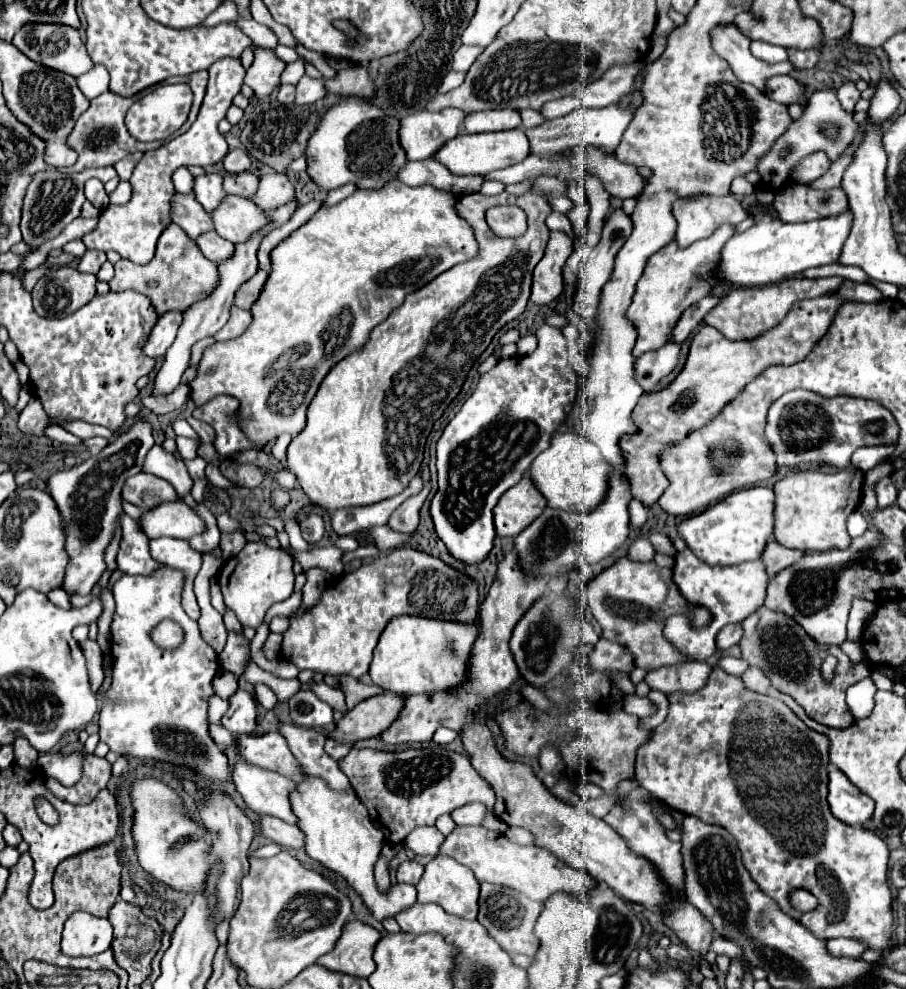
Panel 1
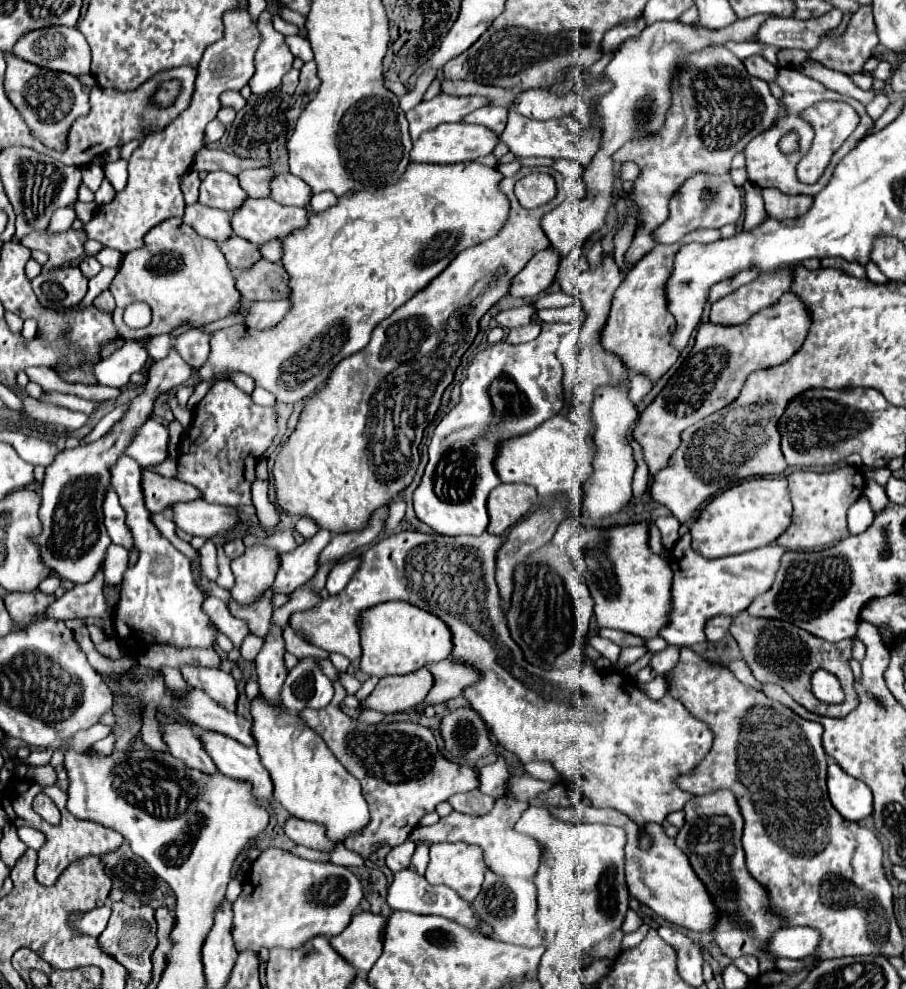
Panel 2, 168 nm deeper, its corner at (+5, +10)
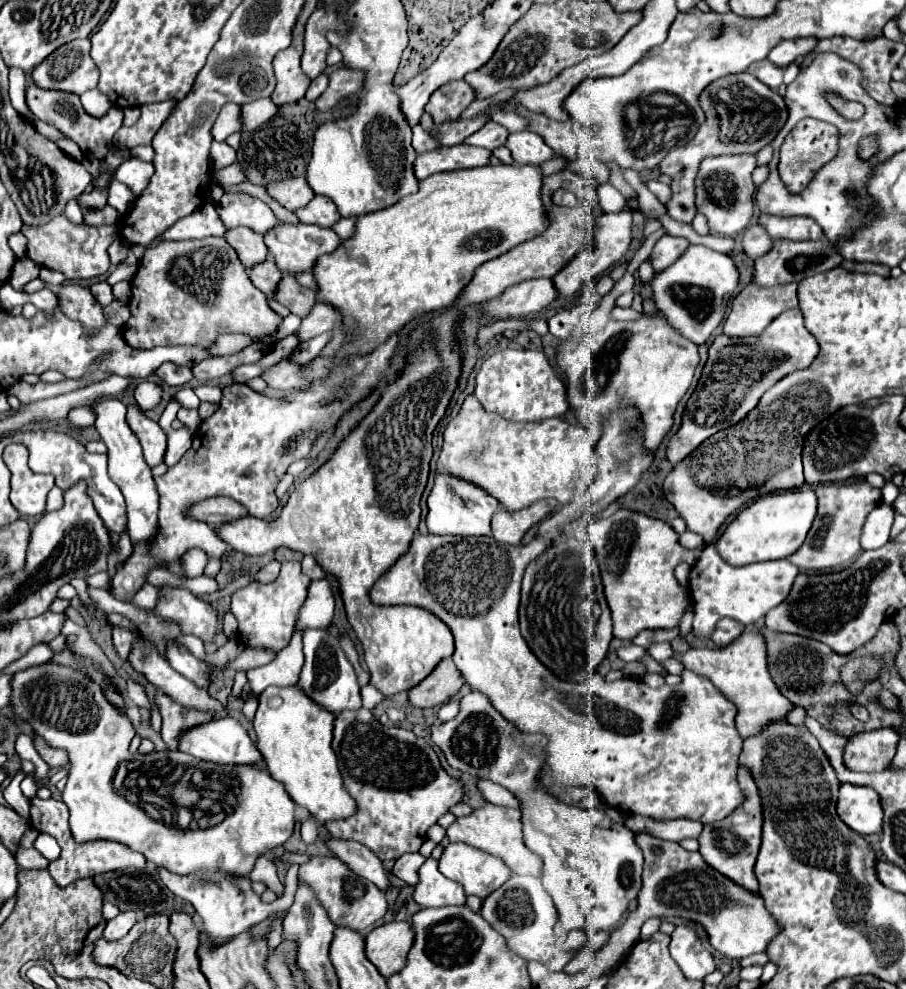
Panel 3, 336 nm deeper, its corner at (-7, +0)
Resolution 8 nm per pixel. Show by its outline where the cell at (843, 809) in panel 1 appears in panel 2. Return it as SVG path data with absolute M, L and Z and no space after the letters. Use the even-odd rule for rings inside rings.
M829 762L827 788L831 804L845 820L859 822L871 814L871 790L863 782L849 778L849 774L845 774L837 762Z

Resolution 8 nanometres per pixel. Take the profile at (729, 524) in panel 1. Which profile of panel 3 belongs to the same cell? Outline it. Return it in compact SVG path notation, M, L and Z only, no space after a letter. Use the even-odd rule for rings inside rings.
M805 488L801 492L795 490L785 494L763 496L757 502L749 504L725 528L715 546L723 556L723 560L729 562L731 566L747 566L753 562L789 558L805 542L805 536L813 524L815 514L817 514L817 496L811 488Z

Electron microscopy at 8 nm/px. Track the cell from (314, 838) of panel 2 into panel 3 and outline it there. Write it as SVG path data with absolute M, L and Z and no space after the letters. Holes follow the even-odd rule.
M339 838L329 840L327 846L337 854L337 858L341 858L345 864L349 864L349 868L355 874L359 874L361 878L367 878L381 890L387 890L391 886L389 872L383 868L381 860L377 856L373 856L373 852L369 852L369 848L365 848L357 842L339 840Z

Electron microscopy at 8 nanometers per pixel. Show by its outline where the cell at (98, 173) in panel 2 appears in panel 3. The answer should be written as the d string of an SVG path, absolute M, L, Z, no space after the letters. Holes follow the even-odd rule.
M113 180L111 186L109 186L109 198L111 198L111 206L119 214L125 214L125 212L129 212L129 208L133 208L133 204L135 204L133 198L137 198L137 196L133 196L133 192L129 190L129 186Z

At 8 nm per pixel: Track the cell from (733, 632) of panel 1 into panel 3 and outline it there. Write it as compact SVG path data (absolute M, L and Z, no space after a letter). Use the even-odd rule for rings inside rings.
M725 618L725 620L717 622L717 628L713 630L713 636L709 636L709 638L715 646L721 648L721 646L729 646L743 630L745 630L745 626L741 626L737 620Z

